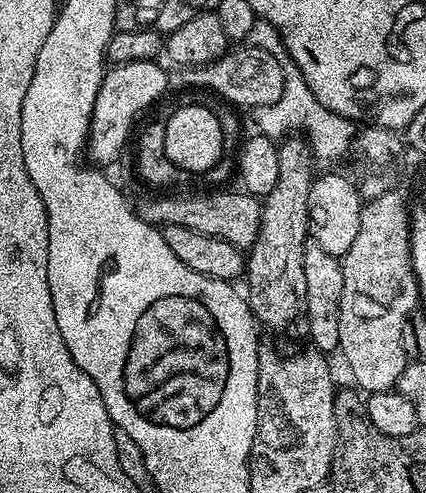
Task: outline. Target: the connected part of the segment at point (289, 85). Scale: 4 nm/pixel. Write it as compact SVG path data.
M294 64L286 67L281 100L273 104L254 107L253 114L255 114L254 129L258 133L276 140L300 134L310 146L314 157L319 160L324 158L327 162L335 162L338 158L345 157L347 150L349 154L357 133L356 123L352 119L325 108L325 104L321 104L321 100L313 96L309 84L305 84L305 76Z

